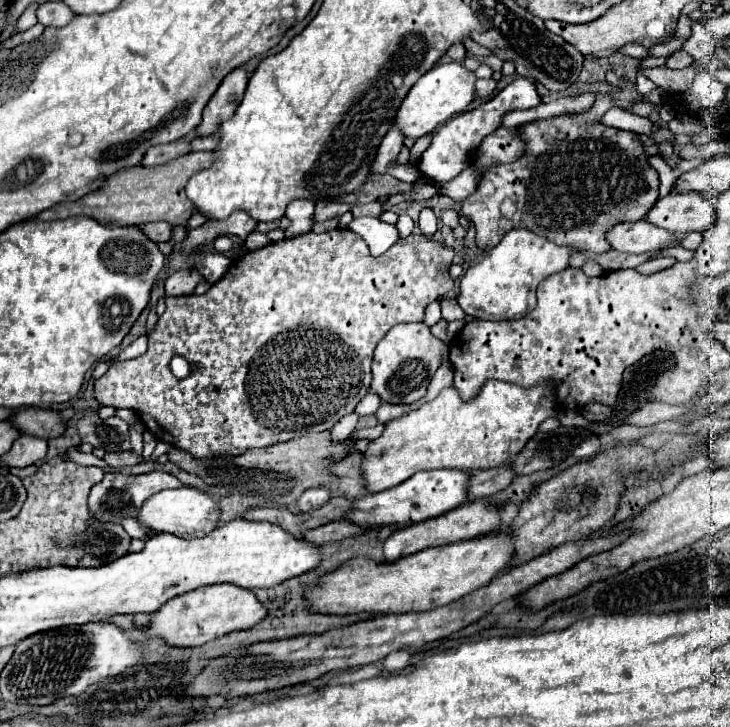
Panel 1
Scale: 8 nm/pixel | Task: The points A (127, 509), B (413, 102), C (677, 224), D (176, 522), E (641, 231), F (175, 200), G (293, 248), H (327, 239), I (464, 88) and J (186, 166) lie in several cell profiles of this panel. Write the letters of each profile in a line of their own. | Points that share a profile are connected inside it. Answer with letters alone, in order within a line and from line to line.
A
B I
C
D
E
F J
G H

